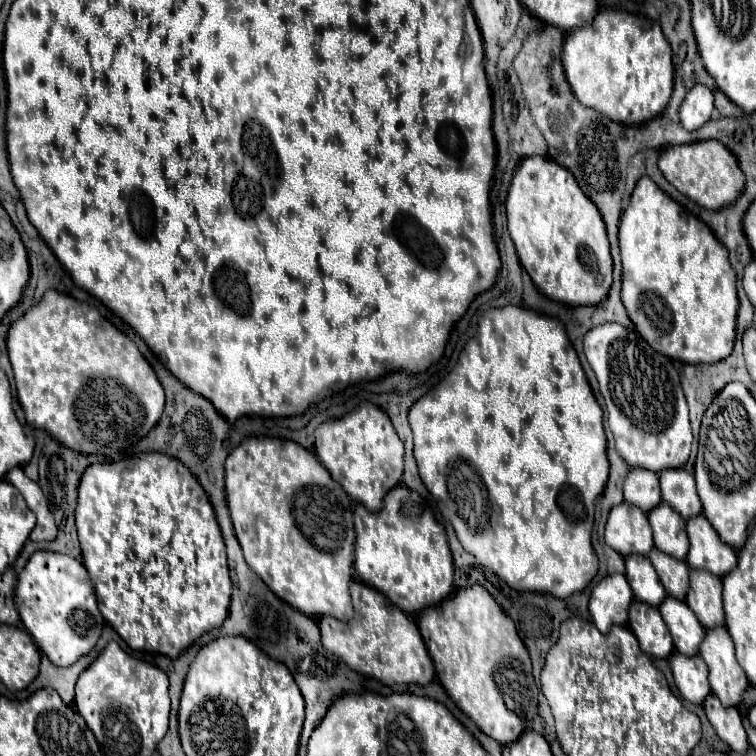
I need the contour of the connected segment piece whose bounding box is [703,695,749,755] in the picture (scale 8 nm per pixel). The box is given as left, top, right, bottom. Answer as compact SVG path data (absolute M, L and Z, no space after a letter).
M709 695L703 707L719 739L727 743L733 751L745 755L749 749L749 743L747 743L747 733L743 729L739 711L735 707L723 707L715 695Z

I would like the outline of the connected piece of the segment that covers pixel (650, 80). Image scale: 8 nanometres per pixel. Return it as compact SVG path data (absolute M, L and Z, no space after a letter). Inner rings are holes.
M603 9L591 25L566 33L563 67L583 107L597 109L611 121L625 125L659 117L673 93L671 45L663 37L659 23L635 17L627 11Z

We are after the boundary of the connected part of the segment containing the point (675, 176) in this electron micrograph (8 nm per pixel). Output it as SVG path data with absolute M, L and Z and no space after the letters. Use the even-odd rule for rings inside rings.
M705 139L691 145L671 145L659 157L659 169L665 179L703 209L723 209L731 205L745 189L745 177L737 157L717 139Z

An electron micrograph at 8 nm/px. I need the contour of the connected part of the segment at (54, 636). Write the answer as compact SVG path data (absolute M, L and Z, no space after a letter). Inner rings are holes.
M37 551L19 575L15 603L25 629L35 637L39 649L55 663L69 667L87 655L103 629L97 597L85 565L67 555Z

